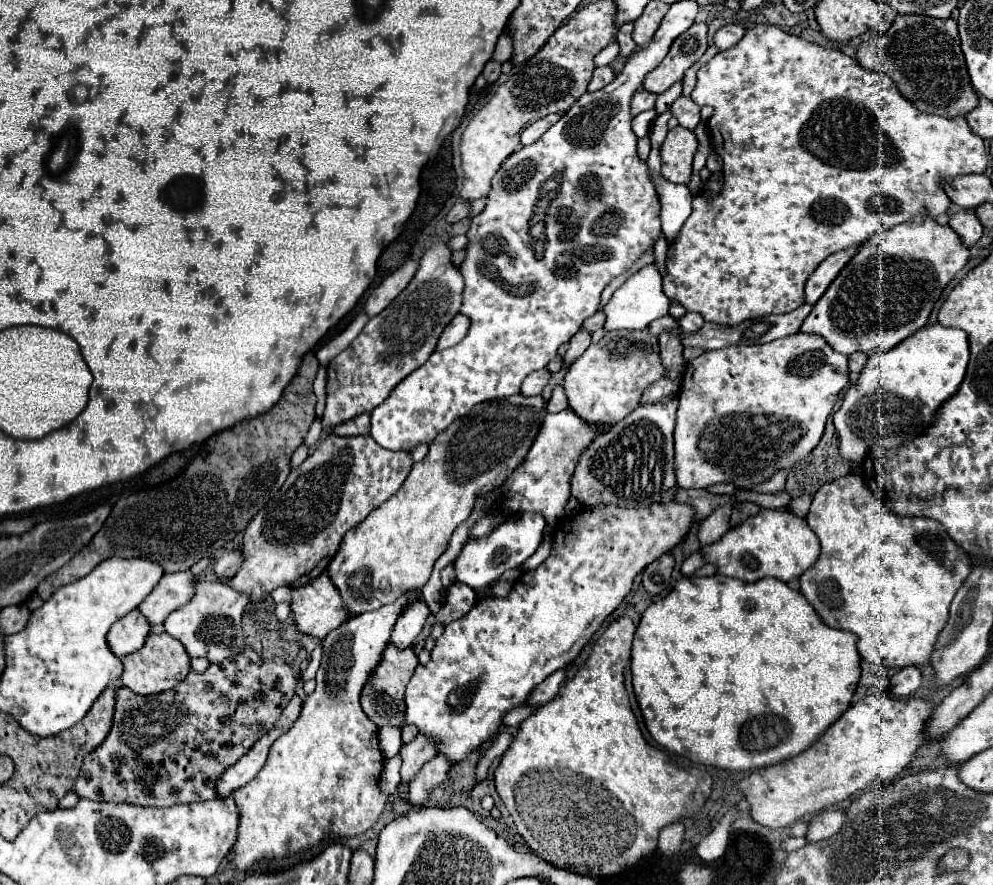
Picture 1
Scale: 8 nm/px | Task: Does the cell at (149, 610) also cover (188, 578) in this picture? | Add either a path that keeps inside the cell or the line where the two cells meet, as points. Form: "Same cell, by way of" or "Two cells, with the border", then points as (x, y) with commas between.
Same cell, by way of (149, 608), (161, 589)

